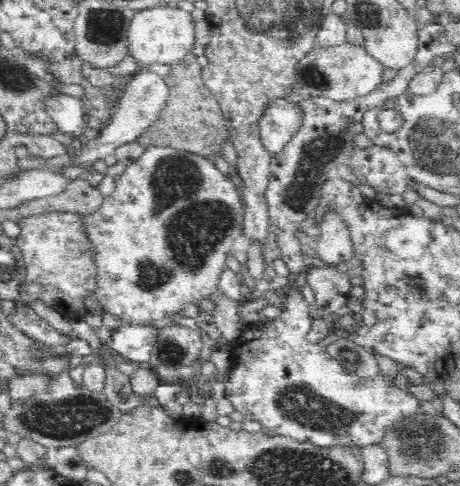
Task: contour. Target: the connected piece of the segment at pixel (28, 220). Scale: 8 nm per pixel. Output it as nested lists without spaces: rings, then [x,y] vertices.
[[[44,211],[35,215],[22,215],[17,224],[20,226],[20,234],[15,238],[16,246],[22,251],[26,263],[26,277],[19,288],[19,299],[16,303],[32,306],[35,301],[40,300],[42,305],[55,314],[64,316],[68,321],[80,320],[82,314],[86,316],[86,300],[95,296],[98,289],[98,251],[86,231],[84,215],[68,211]]]

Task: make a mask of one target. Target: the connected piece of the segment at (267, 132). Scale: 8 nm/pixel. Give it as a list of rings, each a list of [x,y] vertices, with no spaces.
[[[277,98],[269,104],[266,115],[261,118],[260,128],[262,141],[271,155],[281,151],[303,120],[303,114],[296,103]]]

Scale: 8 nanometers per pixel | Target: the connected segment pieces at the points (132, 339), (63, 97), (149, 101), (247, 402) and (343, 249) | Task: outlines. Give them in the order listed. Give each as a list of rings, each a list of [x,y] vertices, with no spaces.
[[[124,322],[112,334],[108,354],[122,357],[132,363],[146,362],[156,342],[158,327],[155,324],[130,324]]]
[[[58,92],[43,100],[44,112],[55,122],[60,132],[72,138],[83,139],[82,130],[86,128],[84,109],[78,97]]]
[[[137,70],[133,74],[133,79],[127,84],[122,96],[119,96],[118,104],[116,104],[116,112],[112,116],[111,121],[101,129],[96,139],[84,140],[80,150],[66,151],[65,153],[50,157],[46,162],[45,170],[52,172],[64,172],[70,166],[88,166],[98,160],[106,160],[106,156],[115,154],[116,148],[120,145],[130,143],[137,140],[144,132],[145,128],[157,117],[159,110],[166,102],[169,95],[169,87],[165,82],[165,78],[158,76],[152,70]]]
[[[290,285],[290,292],[284,293],[286,311],[284,316],[269,321],[268,326],[244,327],[244,332],[236,340],[236,348],[244,346],[244,350],[228,350],[232,368],[225,383],[225,396],[245,419],[256,420],[266,433],[286,436],[301,443],[312,443],[319,447],[358,447],[366,448],[382,438],[383,430],[402,420],[410,414],[422,410],[420,400],[414,398],[406,390],[397,388],[391,378],[379,374],[374,379],[360,379],[351,374],[320,342],[310,342],[306,335],[311,333],[311,317],[309,305],[301,289]]]
[[[333,211],[326,214],[324,222],[320,224],[320,240],[316,246],[316,256],[326,263],[326,266],[338,266],[346,260],[353,260],[354,245],[346,225]]]

